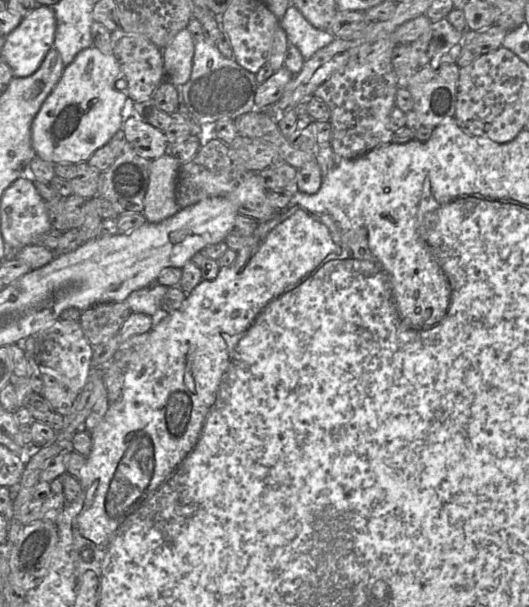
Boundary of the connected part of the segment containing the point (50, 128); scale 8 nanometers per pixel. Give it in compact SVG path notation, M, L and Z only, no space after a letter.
M93 45L81 50L74 60L64 67L60 80L32 121L31 140L36 155L52 163L87 162L98 148L122 129L122 109L127 96L115 86L119 75L119 64L112 53L104 54Z

